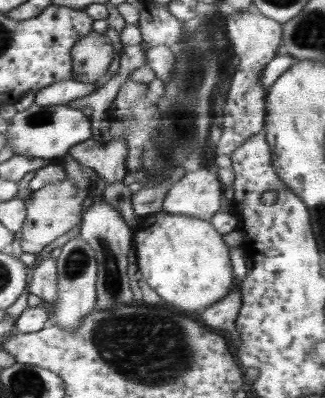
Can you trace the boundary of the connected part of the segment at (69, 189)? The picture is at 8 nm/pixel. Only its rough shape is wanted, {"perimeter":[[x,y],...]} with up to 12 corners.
{"perimeter":[[67,177],[31,192],[23,252],[39,253],[82,222],[80,190]]}

